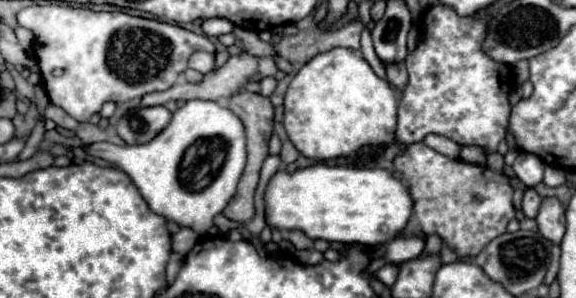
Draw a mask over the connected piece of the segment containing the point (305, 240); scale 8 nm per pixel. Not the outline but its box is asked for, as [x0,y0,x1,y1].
[288,231,312,249]

